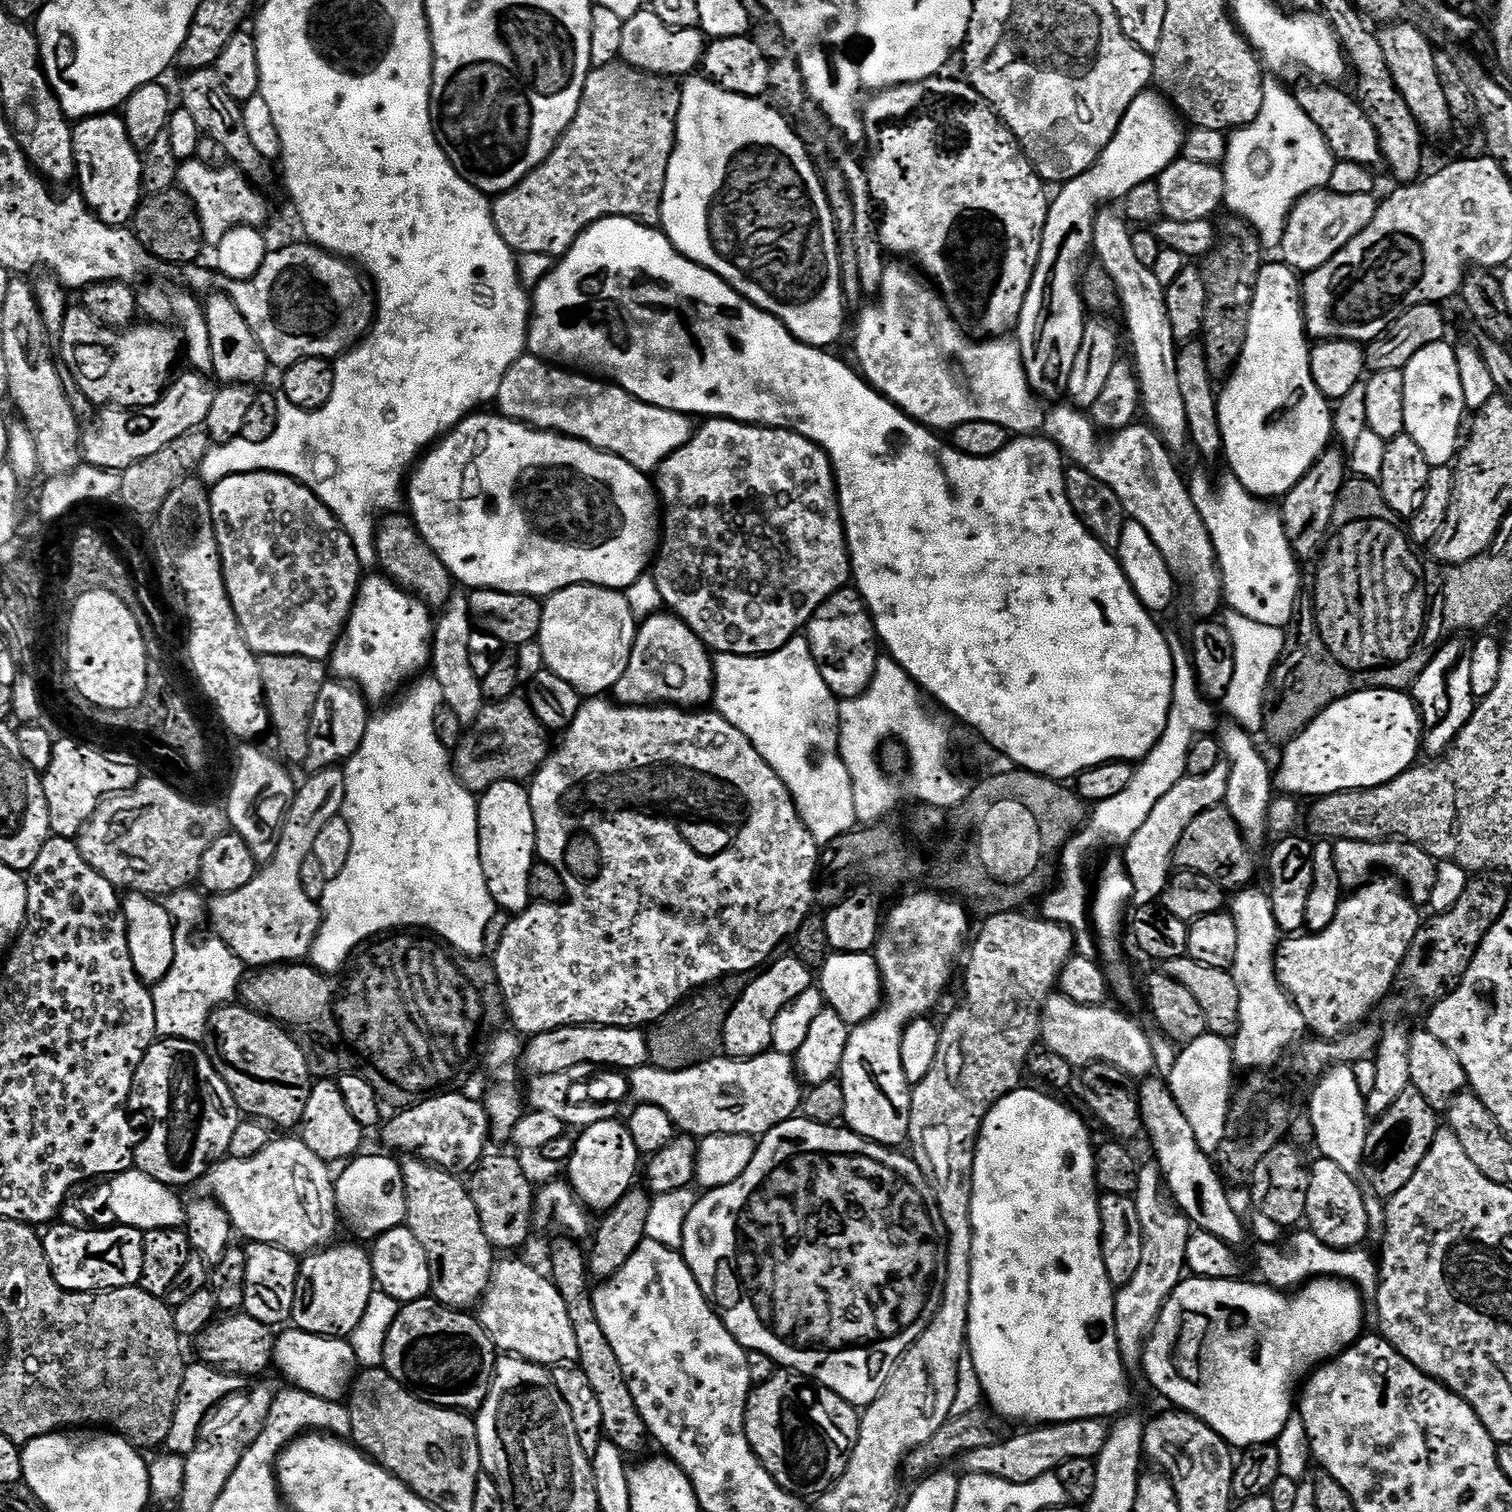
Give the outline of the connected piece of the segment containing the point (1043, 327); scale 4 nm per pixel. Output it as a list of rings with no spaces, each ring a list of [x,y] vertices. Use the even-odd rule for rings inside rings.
[[[1145,90],[1130,102],[1118,130],[1112,141],[1102,150],[1096,159],[1095,166],[1089,172],[1083,172],[1078,178],[1069,180],[1059,189],[1060,192],[1051,197],[1048,205],[1048,217],[1042,234],[1042,250],[1040,251],[1040,268],[1048,273],[1044,276],[1044,293],[1033,299],[1020,312],[1018,325],[1018,343],[1020,357],[1024,360],[1024,373],[1030,378],[1032,391],[1048,402],[1056,402],[1068,390],[1070,370],[1074,370],[1074,358],[1078,354],[1078,346],[1082,346],[1082,334],[1086,323],[1086,309],[1082,295],[1082,273],[1085,271],[1084,259],[1092,252],[1092,227],[1096,214],[1101,206],[1111,205],[1112,200],[1123,201],[1134,190],[1134,186],[1155,181],[1181,155],[1186,139],[1185,133],[1180,133],[1181,121],[1174,111],[1173,105],[1159,91]]]

